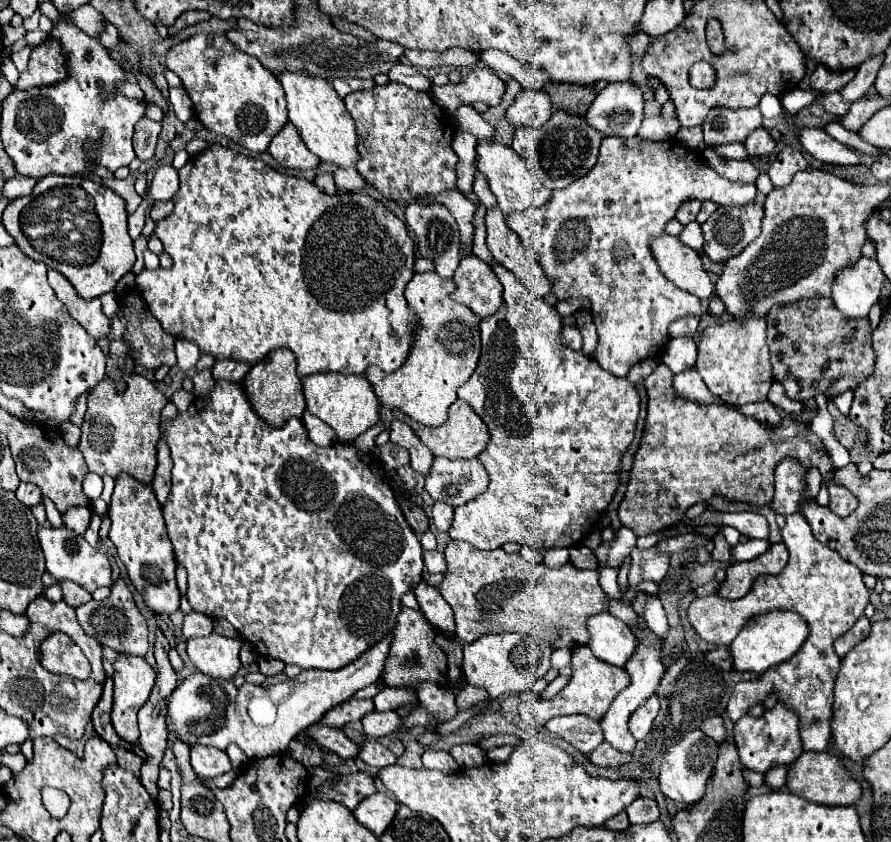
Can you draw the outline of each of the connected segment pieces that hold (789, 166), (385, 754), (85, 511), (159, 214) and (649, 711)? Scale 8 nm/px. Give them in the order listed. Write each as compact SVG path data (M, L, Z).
M787 146L779 152L775 162L769 164L767 176L771 178L773 186L787 186L797 172L805 172L805 170L813 170L813 166L805 160L805 156L799 150Z
M365 742L363 748L361 748L361 754L359 758L369 764L369 766L375 766L375 768L385 768L385 766L393 766L397 762L397 756L393 752L389 752L383 744L379 742Z
M69 508L63 514L63 522L67 528L71 528L75 534L83 534L91 522L91 510L89 508Z
M169 200L169 202L155 202L155 204L151 206L149 216L151 216L153 220L163 220L163 218L167 218L171 212L173 212L173 200Z
M653 696L653 698L649 698L645 704L641 704L631 714L631 718L629 718L629 730L631 730L631 734L633 734L635 740L641 740L641 738L647 736L647 732L651 730L653 720L657 716L657 712L659 712L659 700L657 700L657 696Z

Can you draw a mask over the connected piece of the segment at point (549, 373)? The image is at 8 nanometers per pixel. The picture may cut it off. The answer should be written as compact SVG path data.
M493 262L491 268L493 268L495 276L499 278L499 282L503 284L503 306L493 316L487 316L481 320L481 344L483 346L481 346L479 364L477 364L475 372L471 374L471 378L457 390L457 396L463 398L465 402L469 402L469 406L477 412L477 416L483 418L483 422L489 428L491 440L489 440L487 448L477 456L489 474L489 486L483 494L475 496L467 504L455 508L455 520L451 524L449 536L453 540L469 542L479 550L495 550L495 548L501 548L505 542L517 542L521 546L531 546L539 554L543 554L543 550L557 548L557 546L571 548L571 546L577 546L593 528L597 528L601 512L613 500L613 494L619 486L619 470L621 470L619 460L621 460L621 454L629 448L629 444L633 440L635 422L639 416L639 394L637 394L635 386L631 382L627 382L627 378L613 378L613 374L601 370L601 366L597 366L597 362L593 358L585 358L585 354L565 348L559 342L561 316L557 314L557 310L553 306L549 306L541 296L535 296L525 284L521 284L515 278L515 274L509 274L509 270L505 266L501 266L499 262Z

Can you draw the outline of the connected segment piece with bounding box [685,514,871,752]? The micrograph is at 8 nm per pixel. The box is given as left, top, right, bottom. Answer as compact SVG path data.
M789 514L787 516L787 524L781 530L783 536L783 544L789 550L789 562L783 568L781 574L777 576L759 576L753 582L753 588L739 600L725 600L725 598L717 598L715 594L705 596L705 598L695 598L689 608L687 608L687 620L693 626L693 630L709 644L715 646L727 646L727 640L733 640L739 630L743 628L743 624L747 624L753 616L759 614L767 614L767 610L793 610L797 612L807 624L809 624L809 634L807 640L803 642L803 646L793 654L793 658L765 670L761 674L761 678L753 680L753 682L739 682L733 688L731 700L727 704L727 716L737 722L739 718L743 718L747 714L749 708L753 708L755 704L761 704L767 696L777 694L777 700L785 704L785 708L793 710L799 718L799 734L801 734L801 742L803 742L803 750L815 750L815 752L823 752L829 744L829 720L831 720L831 706L833 706L833 682L837 678L839 672L839 664L841 660L837 658L835 650L833 650L833 642L845 634L863 614L865 606L869 604L869 594L871 590L865 586L863 582L863 574L861 570L857 570L857 566L853 566L851 562L845 562L837 552L833 552L831 548L823 546L811 532L809 522L801 516L801 514Z

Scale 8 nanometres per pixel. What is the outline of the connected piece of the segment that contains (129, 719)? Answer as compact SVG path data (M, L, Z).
M119 654L115 664L115 694L113 694L113 710L111 710L111 724L121 740L125 740L131 746L139 744L139 728L137 728L137 712L147 702L153 682L155 682L155 670L145 662L141 656L131 654Z

